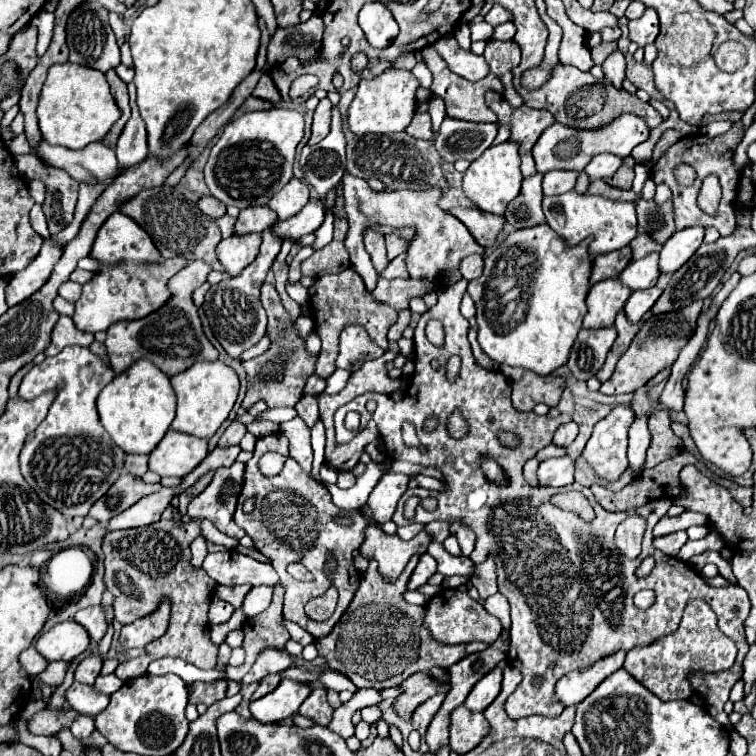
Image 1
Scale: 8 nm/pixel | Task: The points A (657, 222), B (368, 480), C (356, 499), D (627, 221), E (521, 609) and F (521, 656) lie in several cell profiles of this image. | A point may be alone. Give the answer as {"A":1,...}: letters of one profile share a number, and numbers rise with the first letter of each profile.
{"A":1,"B":2,"C":2,"D":3,"E":4,"F":4}

